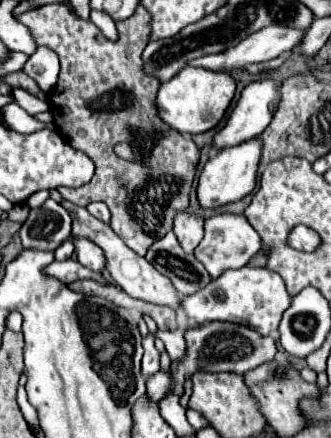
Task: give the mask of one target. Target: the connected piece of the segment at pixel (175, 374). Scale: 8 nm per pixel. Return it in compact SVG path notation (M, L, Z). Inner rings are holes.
M205 322L195 328L185 330L185 342L187 352L185 358L179 362L173 362L171 370L159 370L147 380L147 398L155 404L159 404L167 394L185 394L185 380L191 378L197 370L215 370L215 372L237 372L245 374L245 370L251 370L253 366L259 366L261 362L267 362L275 356L275 340L271 336L261 336L251 326L241 326L233 322Z

